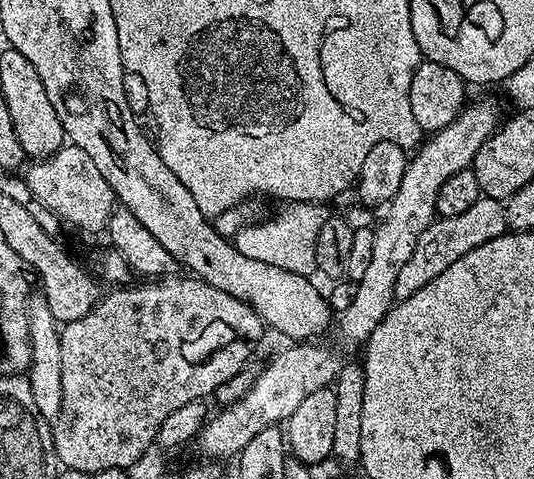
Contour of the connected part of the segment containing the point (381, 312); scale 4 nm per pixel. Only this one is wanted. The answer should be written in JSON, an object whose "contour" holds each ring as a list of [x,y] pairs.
{"contour":[[[473,102],[463,109],[456,120],[452,120],[452,124],[448,124],[448,128],[433,131],[407,161],[399,191],[385,207],[386,215],[383,216],[382,223],[374,226],[372,260],[357,283],[352,308],[341,311],[344,345],[361,347],[370,339],[372,332],[376,332],[376,324],[384,320],[396,301],[394,289],[400,268],[408,264],[408,256],[412,256],[416,248],[418,235],[423,234],[430,223],[435,221],[436,196],[444,180],[456,172],[471,169],[476,152],[480,152],[484,140],[488,140],[498,129],[500,117],[498,118],[497,108],[490,102]]]}

